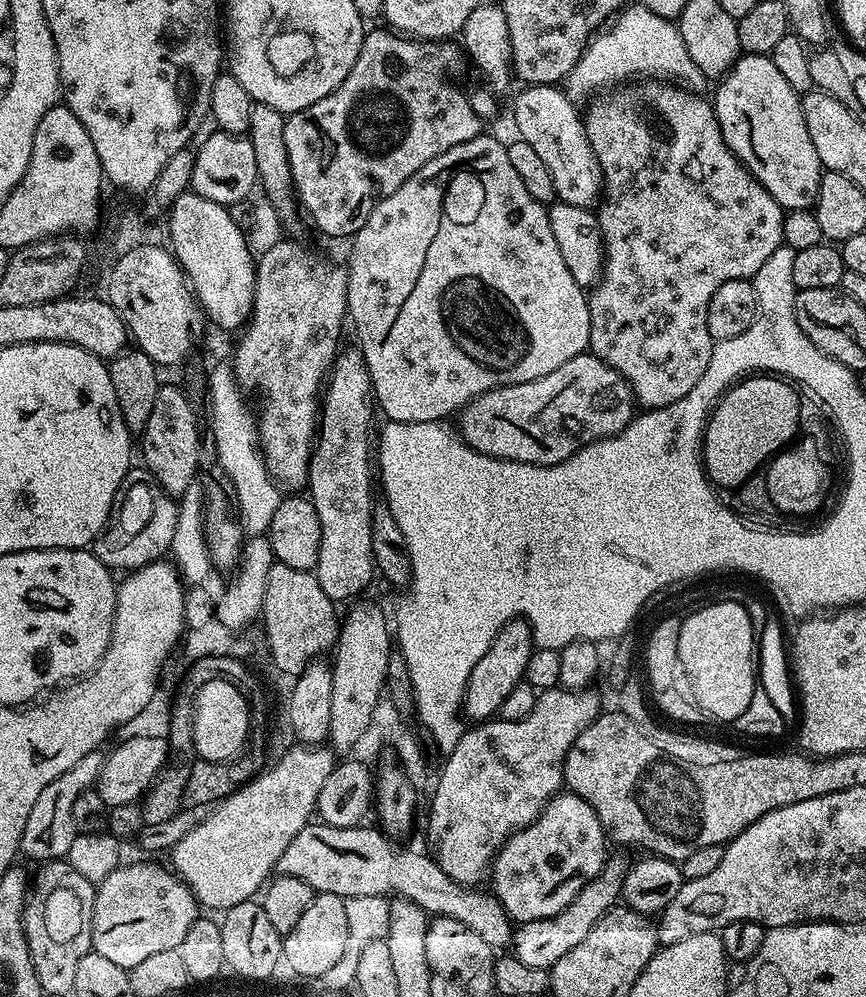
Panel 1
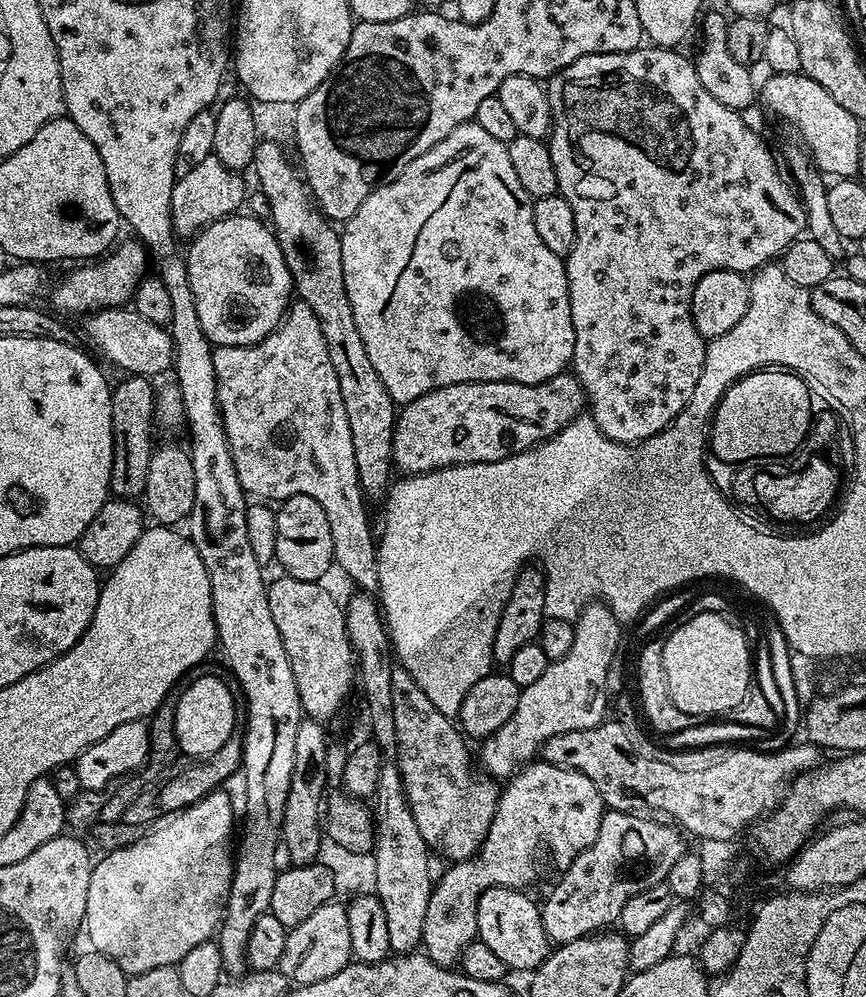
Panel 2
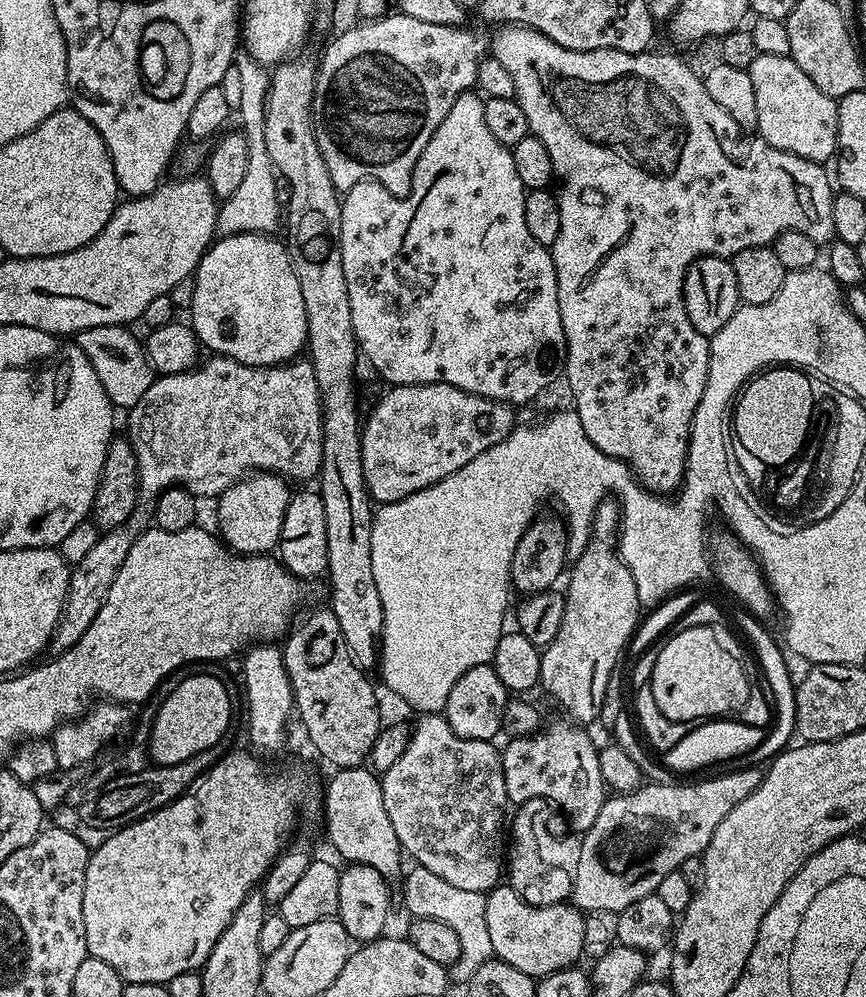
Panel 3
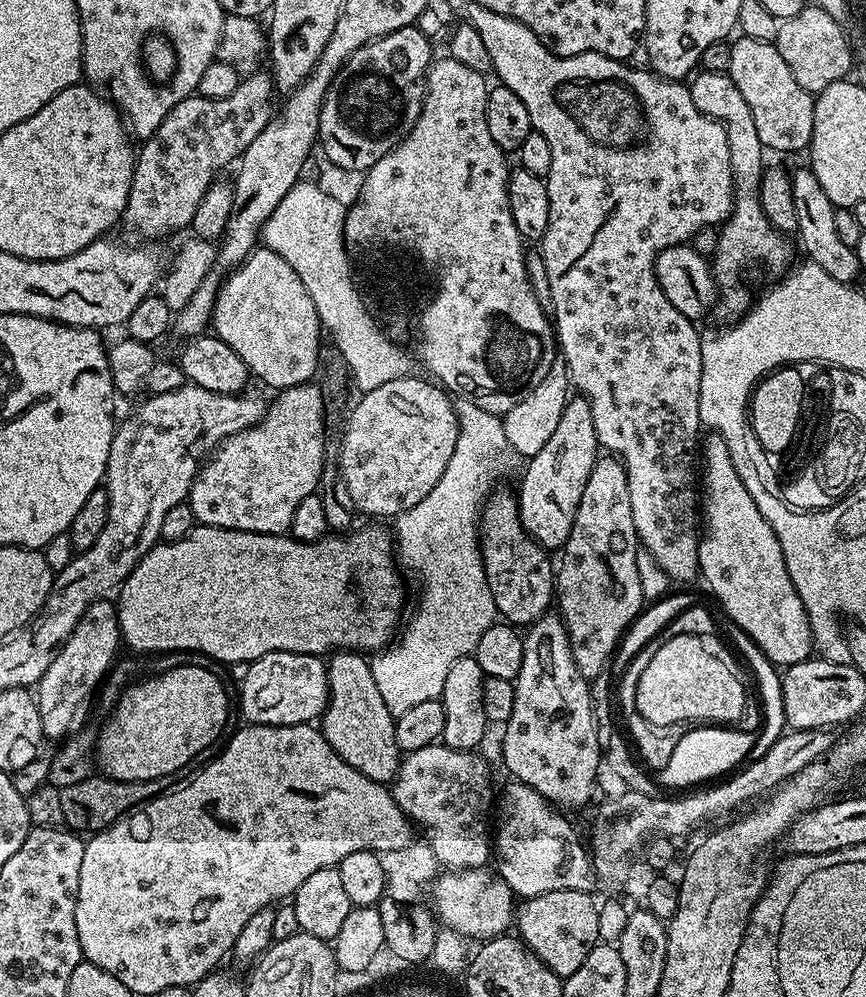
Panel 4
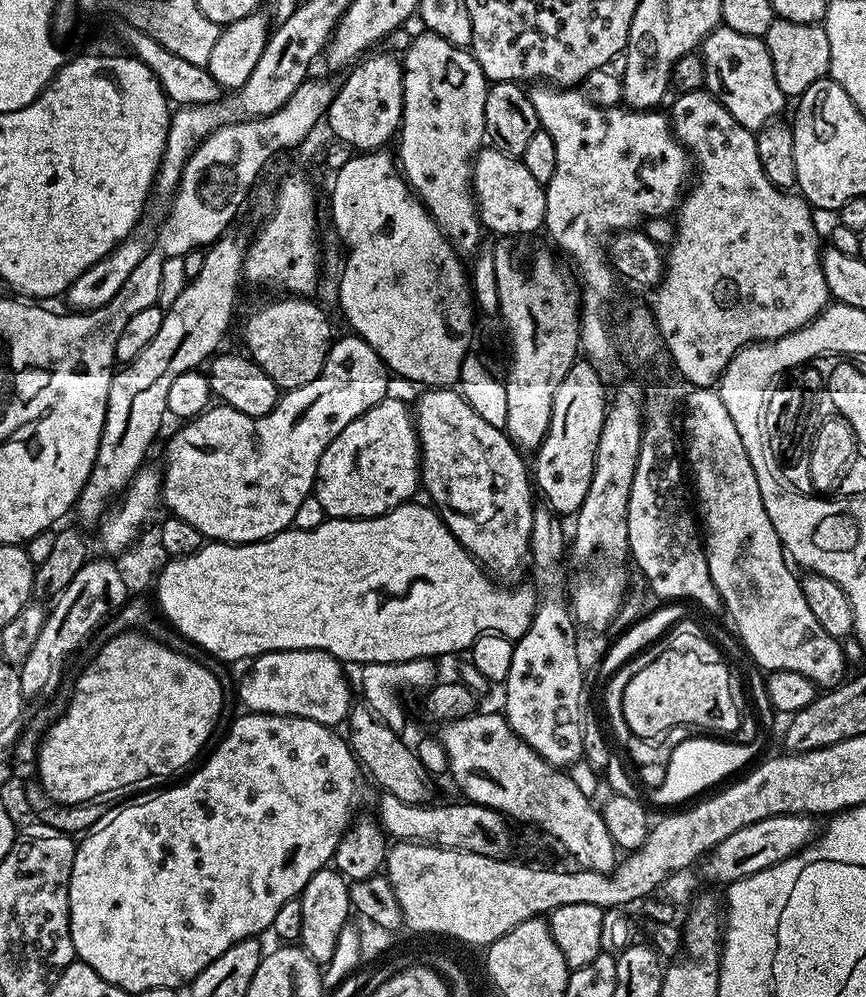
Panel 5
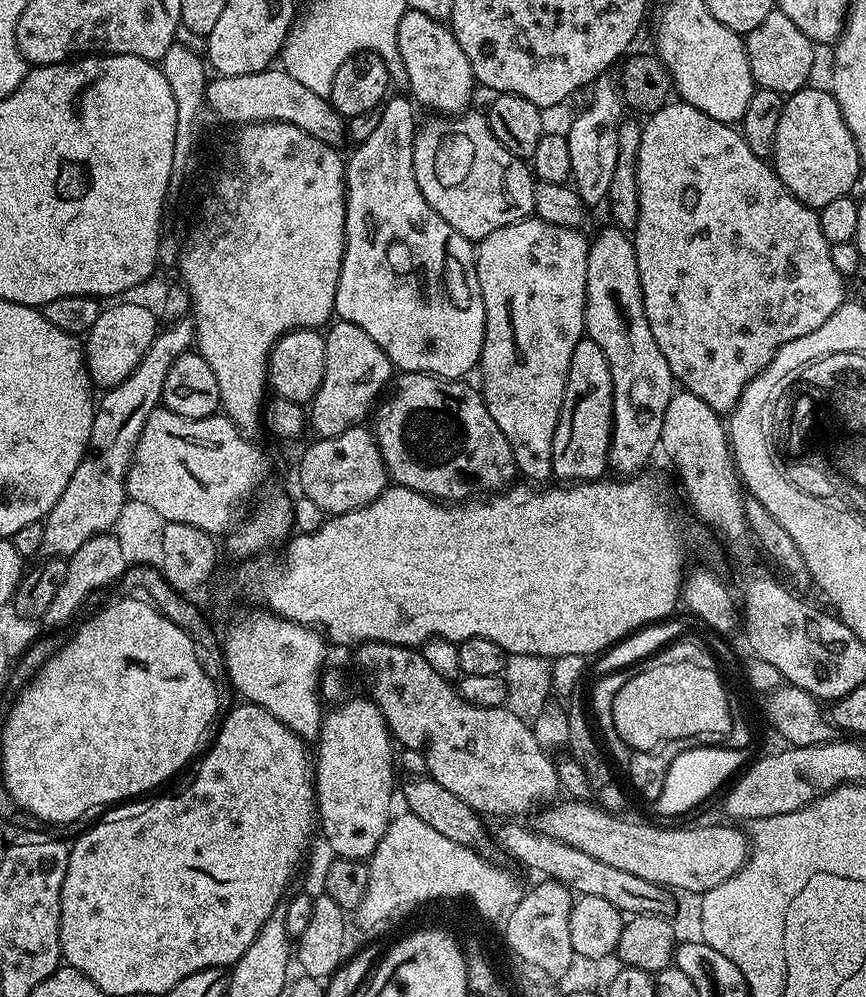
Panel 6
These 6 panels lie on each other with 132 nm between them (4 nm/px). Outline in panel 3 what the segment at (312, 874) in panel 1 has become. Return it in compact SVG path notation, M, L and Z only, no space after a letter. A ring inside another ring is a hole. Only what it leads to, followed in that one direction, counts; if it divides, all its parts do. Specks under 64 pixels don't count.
M497 886L486 895L486 923L490 930L493 957L514 966L514 970L522 970L522 974L533 978L543 978L560 972L563 968L571 968L584 952L584 939L588 936L588 928L584 925L585 913L571 903L565 902L548 906L532 906L526 902L511 886Z

